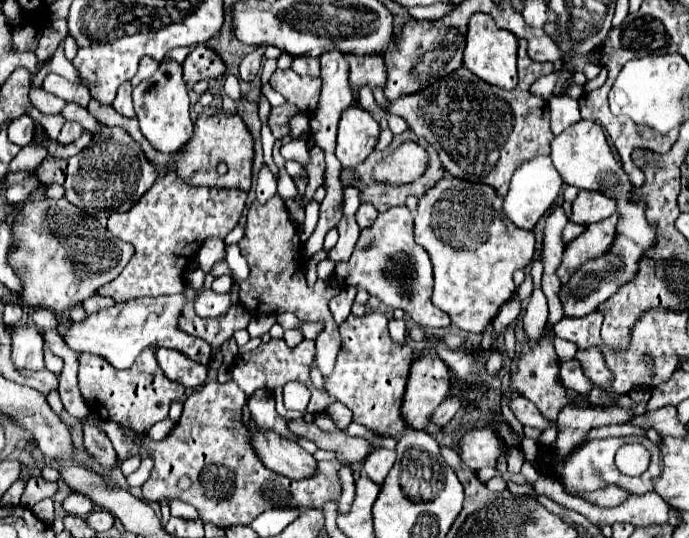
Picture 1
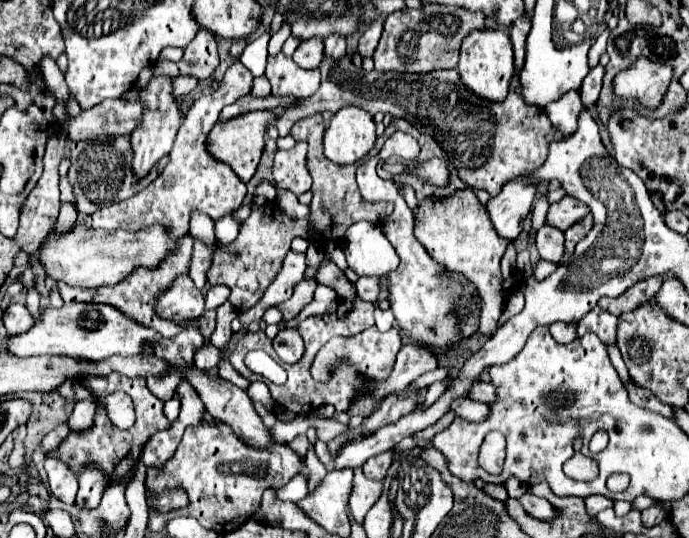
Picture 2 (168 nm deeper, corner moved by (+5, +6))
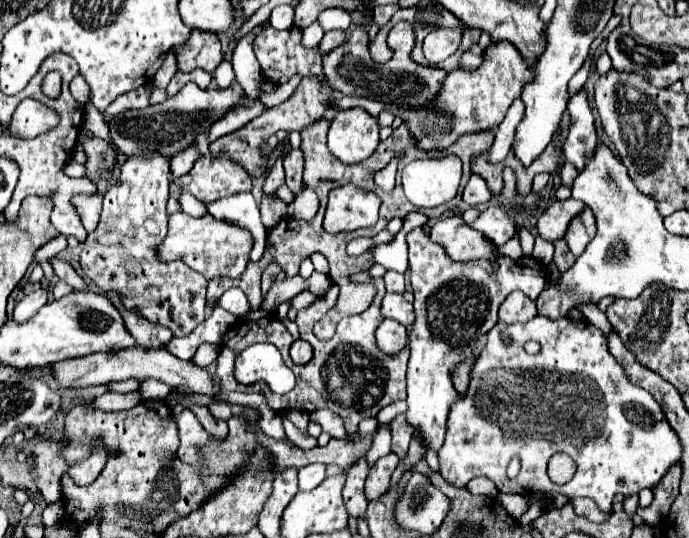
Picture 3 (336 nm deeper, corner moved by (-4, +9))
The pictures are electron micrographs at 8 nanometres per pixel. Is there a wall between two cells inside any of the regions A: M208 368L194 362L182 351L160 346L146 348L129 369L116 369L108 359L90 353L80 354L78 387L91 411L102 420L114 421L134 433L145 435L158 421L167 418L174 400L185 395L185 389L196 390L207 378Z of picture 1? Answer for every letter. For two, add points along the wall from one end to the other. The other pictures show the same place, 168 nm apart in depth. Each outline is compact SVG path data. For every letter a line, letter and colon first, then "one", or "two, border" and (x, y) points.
A: two, border (155, 349), (153, 352), (156, 363), (162, 372), (174, 381), (178, 381), (185, 388)

